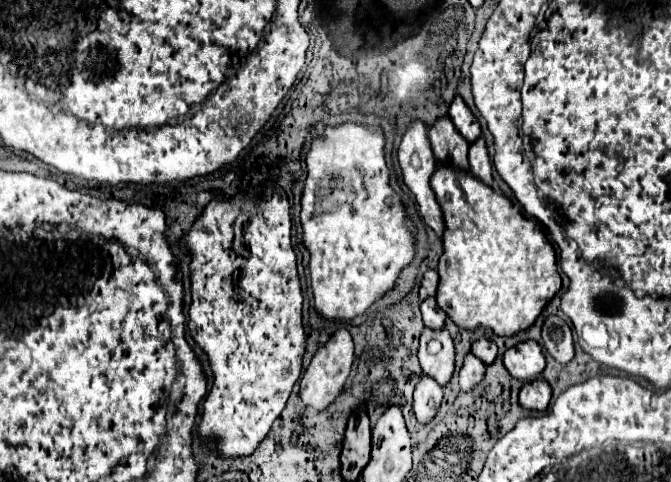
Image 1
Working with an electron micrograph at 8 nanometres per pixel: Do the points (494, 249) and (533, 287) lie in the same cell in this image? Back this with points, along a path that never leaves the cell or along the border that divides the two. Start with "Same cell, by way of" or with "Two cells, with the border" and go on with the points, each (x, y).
Same cell, by way of (506, 265)

